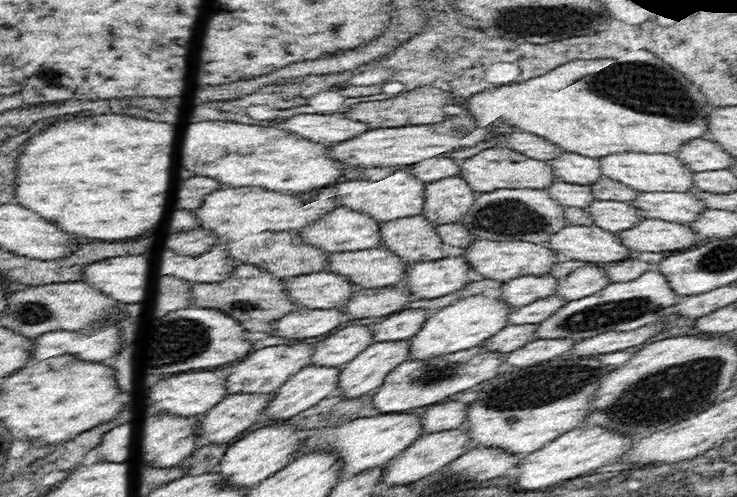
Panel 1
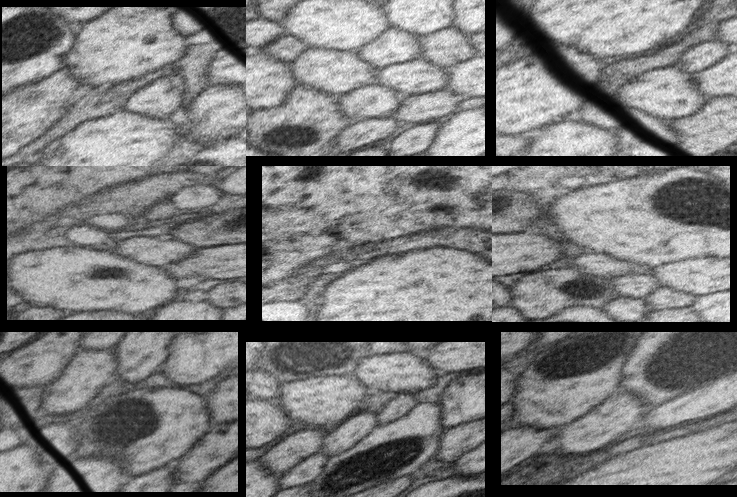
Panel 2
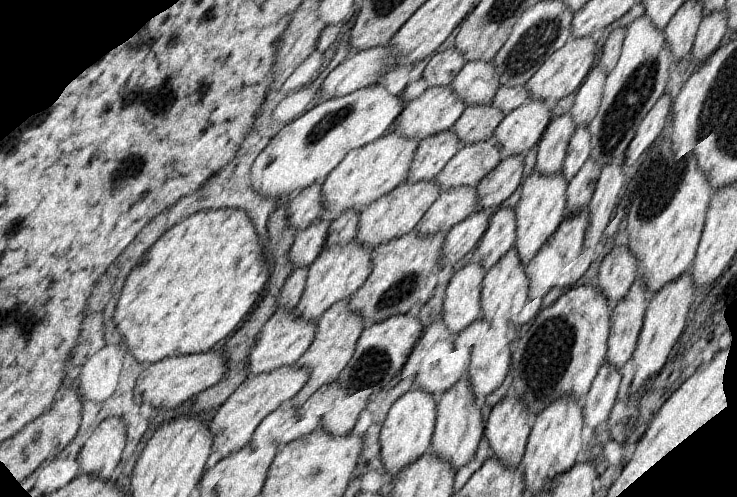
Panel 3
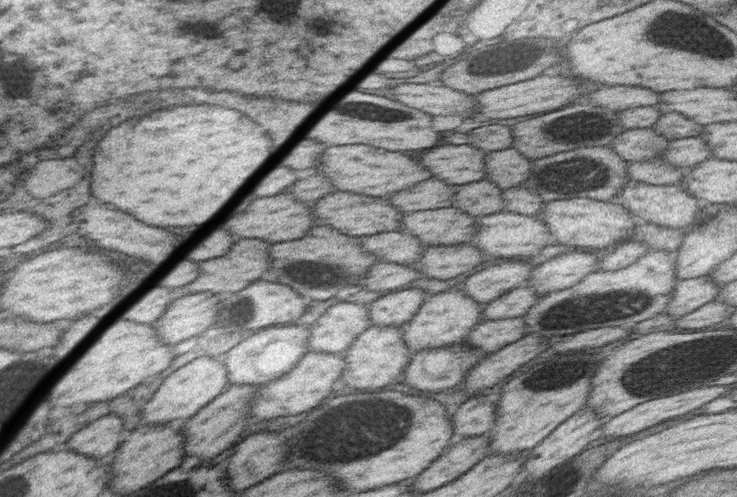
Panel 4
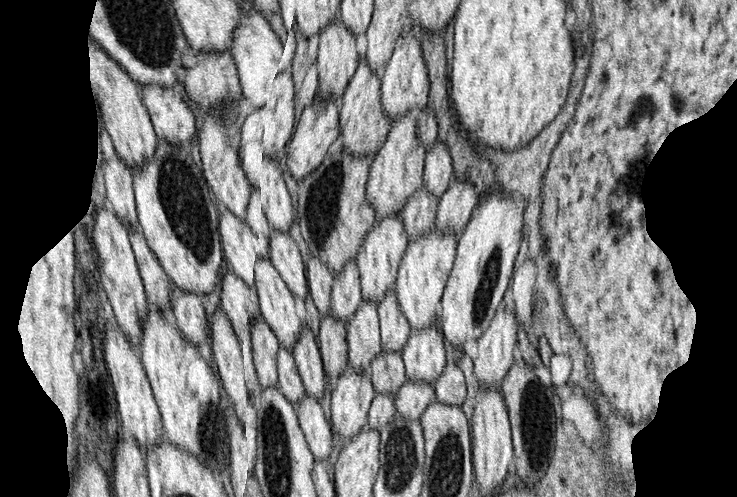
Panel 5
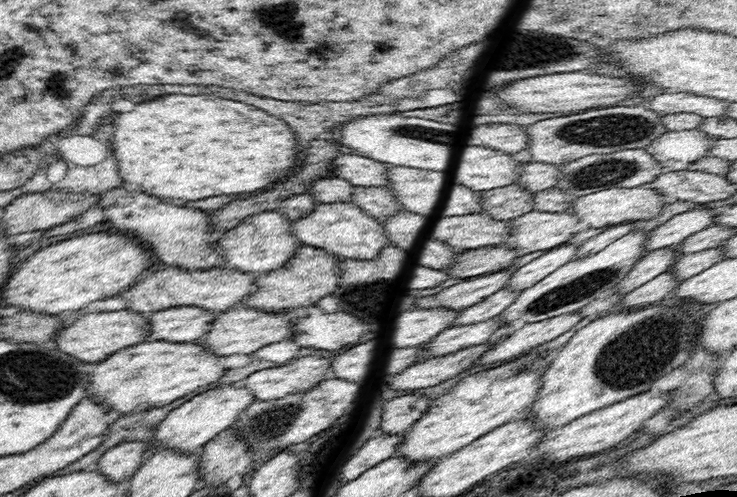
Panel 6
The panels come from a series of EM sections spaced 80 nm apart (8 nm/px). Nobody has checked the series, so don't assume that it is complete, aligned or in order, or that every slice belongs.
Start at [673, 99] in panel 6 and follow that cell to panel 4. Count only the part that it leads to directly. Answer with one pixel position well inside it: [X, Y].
[613, 98]

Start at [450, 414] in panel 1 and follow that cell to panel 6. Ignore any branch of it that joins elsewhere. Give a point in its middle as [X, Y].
[400, 415]

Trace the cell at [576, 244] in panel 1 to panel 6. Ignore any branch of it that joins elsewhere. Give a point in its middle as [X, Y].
[694, 186]

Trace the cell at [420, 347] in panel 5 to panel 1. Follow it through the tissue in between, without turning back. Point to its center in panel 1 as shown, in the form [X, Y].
[388, 194]

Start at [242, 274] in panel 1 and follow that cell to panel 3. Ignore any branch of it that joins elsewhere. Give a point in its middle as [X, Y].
[403, 276]

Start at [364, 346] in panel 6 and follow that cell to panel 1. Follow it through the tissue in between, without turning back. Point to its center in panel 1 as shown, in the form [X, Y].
[340, 349]

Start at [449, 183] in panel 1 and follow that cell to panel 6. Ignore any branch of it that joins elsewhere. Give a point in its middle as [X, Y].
[537, 177]

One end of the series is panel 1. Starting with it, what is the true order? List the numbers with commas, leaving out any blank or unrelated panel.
1, 2, 3, 4, 5, 6

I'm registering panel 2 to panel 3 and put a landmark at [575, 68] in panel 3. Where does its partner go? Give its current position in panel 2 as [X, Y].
[345, 404]

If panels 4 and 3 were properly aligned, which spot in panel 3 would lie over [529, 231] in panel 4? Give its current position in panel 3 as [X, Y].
[540, 105]

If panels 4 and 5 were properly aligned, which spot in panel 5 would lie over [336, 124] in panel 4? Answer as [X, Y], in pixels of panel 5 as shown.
[481, 237]

